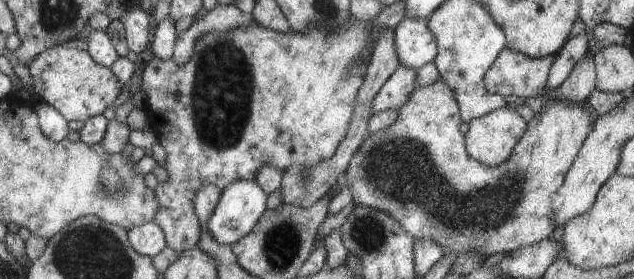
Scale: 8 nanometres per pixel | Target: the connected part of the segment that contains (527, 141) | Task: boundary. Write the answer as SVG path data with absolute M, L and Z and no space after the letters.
M443 80L431 83L423 88L416 88L406 102L399 110L399 117L397 120L386 129L370 134L360 144L356 153L351 157L349 166L345 171L347 177L347 186L351 189L353 201L358 206L366 206L376 208L377 210L387 212L412 236L414 239L428 238L433 239L438 245L441 245L444 253L454 252L456 255L463 254L470 251L482 252L485 257L494 253L509 254L511 251L519 250L520 248L531 246L536 241L543 241L542 239L550 238L552 231L554 231L554 209L552 209L552 198L558 193L560 186L566 181L567 171L575 163L579 151L583 147L583 142L590 137L591 131L594 129L592 116L590 110L585 108L582 103L571 103L554 100L549 103L549 106L542 110L539 114L535 114L532 120L528 122L528 129L523 135L522 139L512 150L511 157L499 163L497 166L488 166L480 163L478 160L472 159L468 155L466 135L460 131L460 124L463 121L462 112L459 108L459 102L455 98L455 92Z

